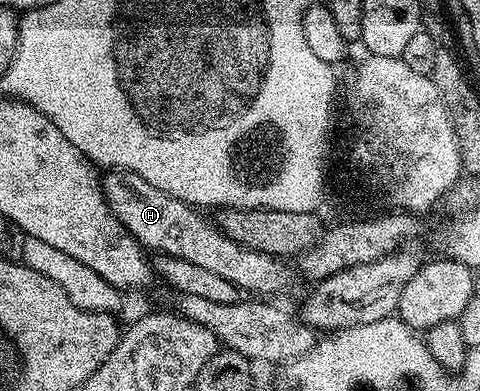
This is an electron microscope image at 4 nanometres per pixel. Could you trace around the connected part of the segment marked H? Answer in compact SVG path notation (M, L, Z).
M111 169L102 176L103 196L107 202L107 208L111 214L117 217L117 221L132 235L141 246L148 252L168 255L169 257L181 257L181 261L190 261L193 265L198 265L204 269L209 269L213 273L218 273L220 277L225 277L225 281L233 281L233 285L239 287L240 292L252 291L255 297L275 297L279 290L287 283L287 271L284 264L276 259L274 255L257 253L253 249L245 249L237 245L237 241L229 241L225 233L215 226L210 218L205 219L191 204L149 185L145 177L137 177L137 173L124 171L122 169Z

